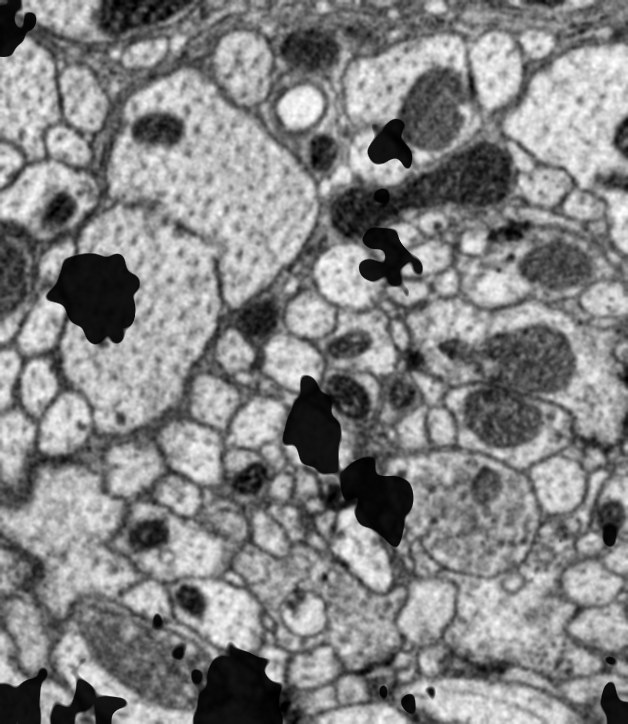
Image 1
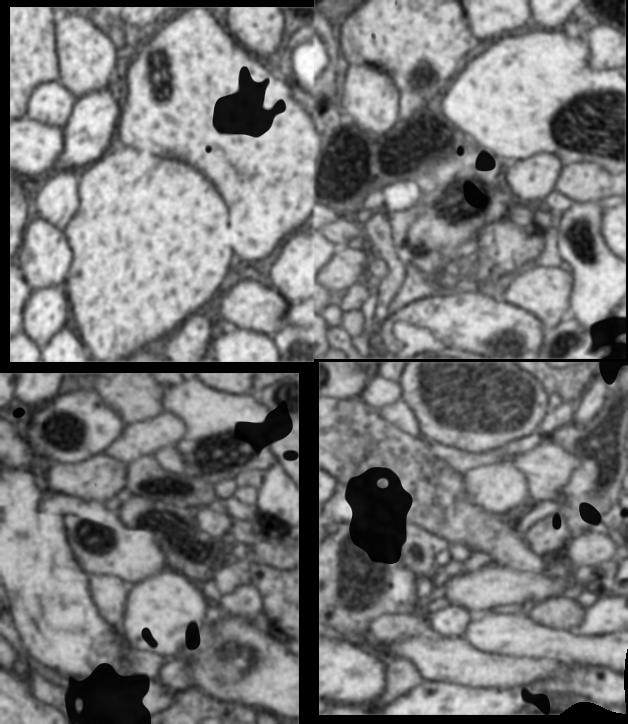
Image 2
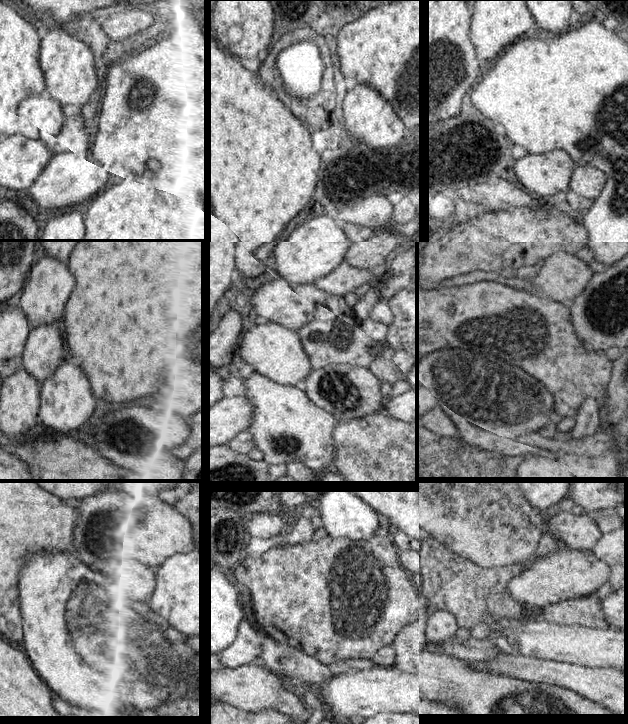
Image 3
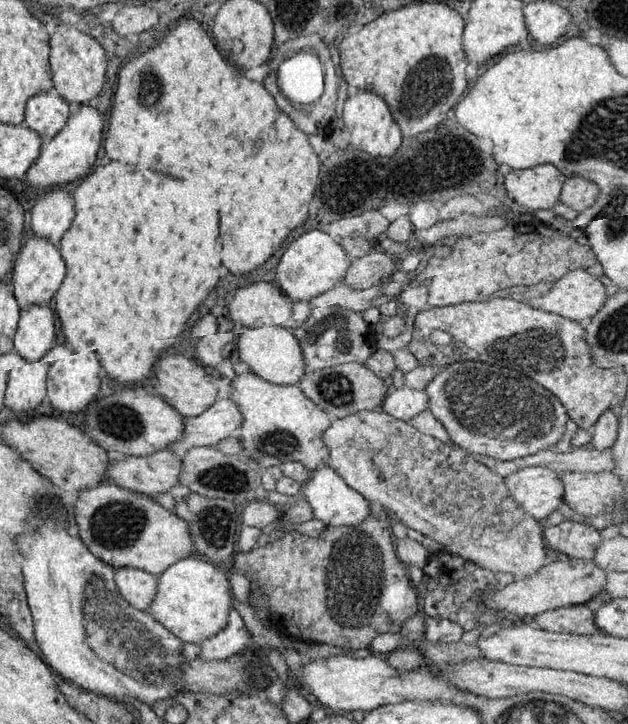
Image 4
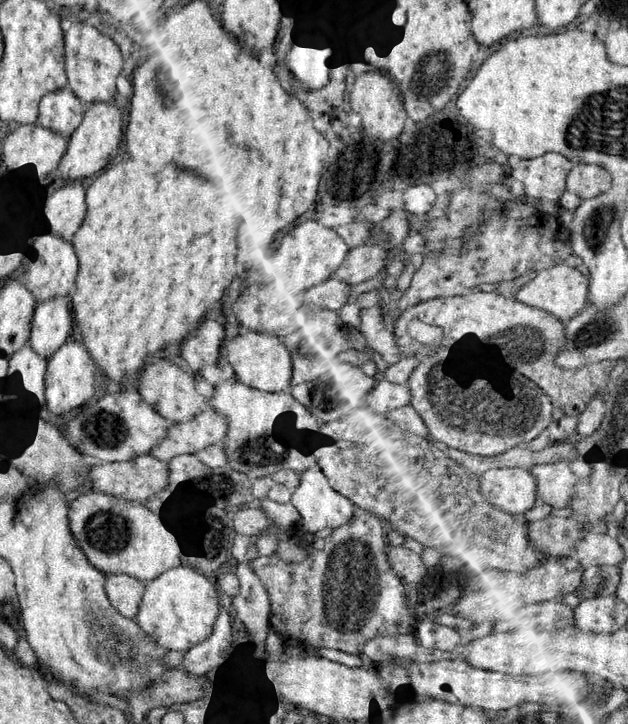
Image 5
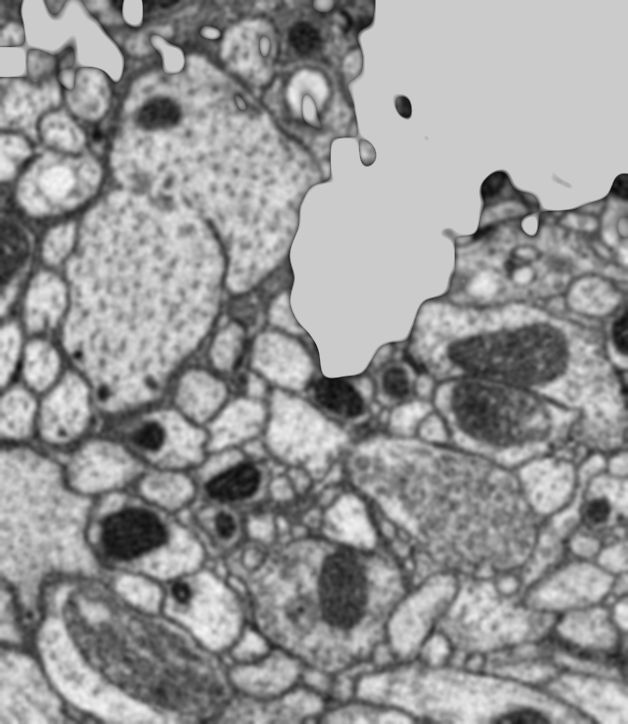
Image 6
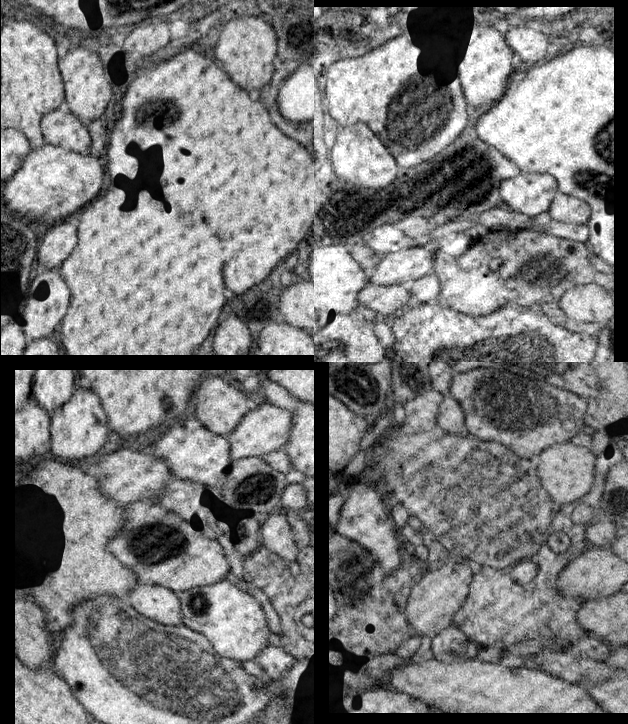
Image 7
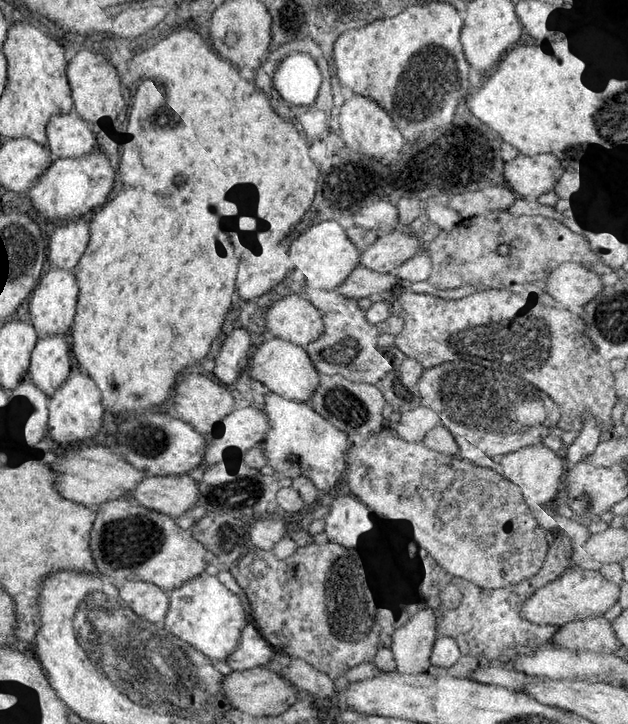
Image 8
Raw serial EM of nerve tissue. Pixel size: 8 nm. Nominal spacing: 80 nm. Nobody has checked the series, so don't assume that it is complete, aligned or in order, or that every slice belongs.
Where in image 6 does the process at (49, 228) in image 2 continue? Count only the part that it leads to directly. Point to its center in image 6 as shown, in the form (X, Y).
(45, 299)

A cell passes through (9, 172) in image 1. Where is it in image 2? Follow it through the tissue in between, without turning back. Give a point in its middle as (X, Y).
(26, 146)

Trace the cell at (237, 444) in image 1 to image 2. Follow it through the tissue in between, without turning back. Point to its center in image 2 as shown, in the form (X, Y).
(142, 439)

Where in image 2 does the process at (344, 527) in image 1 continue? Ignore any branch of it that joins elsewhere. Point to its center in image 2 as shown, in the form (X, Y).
(278, 497)

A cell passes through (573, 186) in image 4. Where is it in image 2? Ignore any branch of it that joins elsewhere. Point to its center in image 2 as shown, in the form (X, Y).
(582, 182)

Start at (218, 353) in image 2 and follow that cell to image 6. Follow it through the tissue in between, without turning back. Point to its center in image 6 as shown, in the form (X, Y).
(284, 362)

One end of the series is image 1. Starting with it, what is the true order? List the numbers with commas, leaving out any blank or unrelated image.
1, 7, 6, 8, 3, 4, 5, 2

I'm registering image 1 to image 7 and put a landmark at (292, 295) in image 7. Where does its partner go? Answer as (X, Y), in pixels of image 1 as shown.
(291, 303)

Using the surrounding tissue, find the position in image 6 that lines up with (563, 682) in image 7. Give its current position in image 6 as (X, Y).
(549, 694)

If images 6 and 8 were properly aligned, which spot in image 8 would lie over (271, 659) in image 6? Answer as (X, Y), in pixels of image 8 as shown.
(281, 670)

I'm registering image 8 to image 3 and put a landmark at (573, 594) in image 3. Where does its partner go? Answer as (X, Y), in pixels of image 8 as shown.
(576, 616)

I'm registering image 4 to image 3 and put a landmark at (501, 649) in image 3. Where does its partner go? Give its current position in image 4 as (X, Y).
(503, 658)

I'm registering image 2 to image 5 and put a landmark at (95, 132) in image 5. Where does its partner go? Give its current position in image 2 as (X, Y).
(88, 131)

